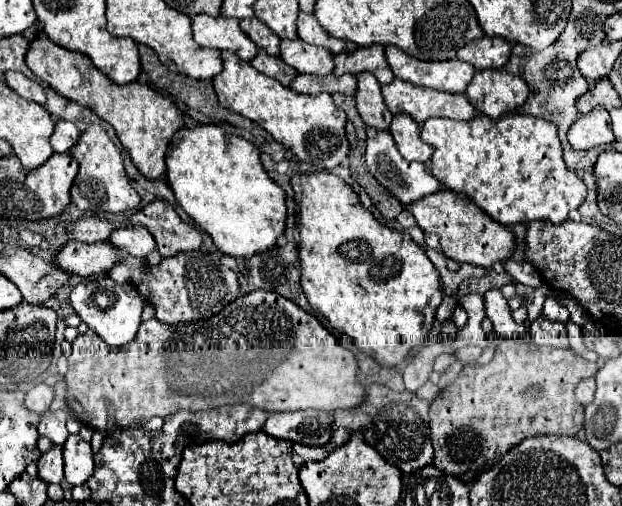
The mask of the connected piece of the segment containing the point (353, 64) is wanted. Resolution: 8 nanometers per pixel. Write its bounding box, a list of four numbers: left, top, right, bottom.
[335,44,393,84]

